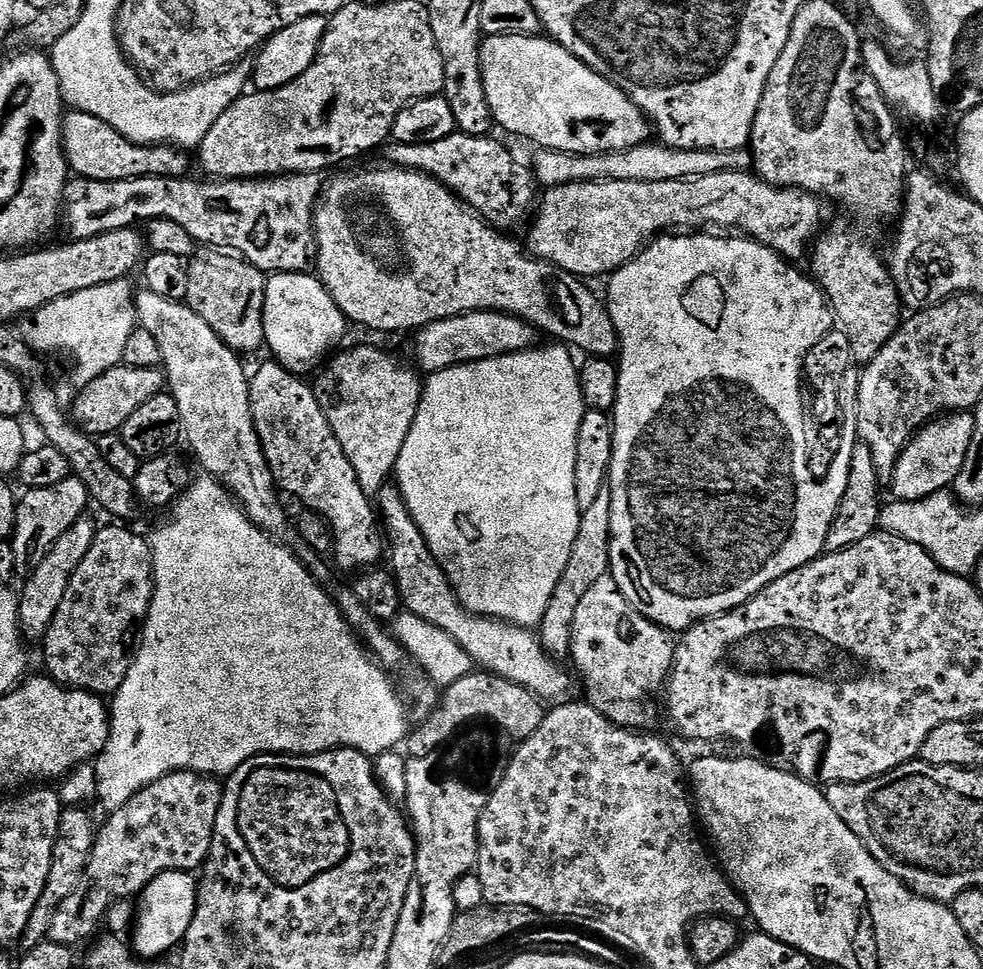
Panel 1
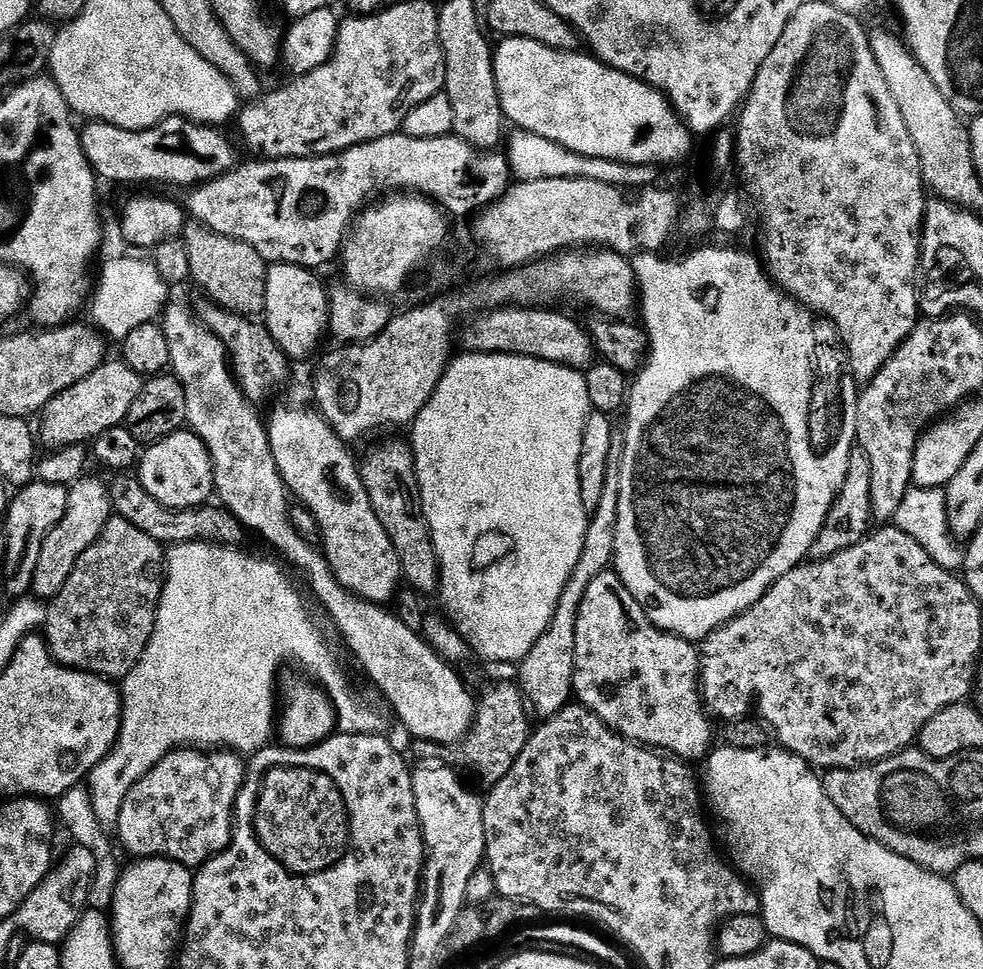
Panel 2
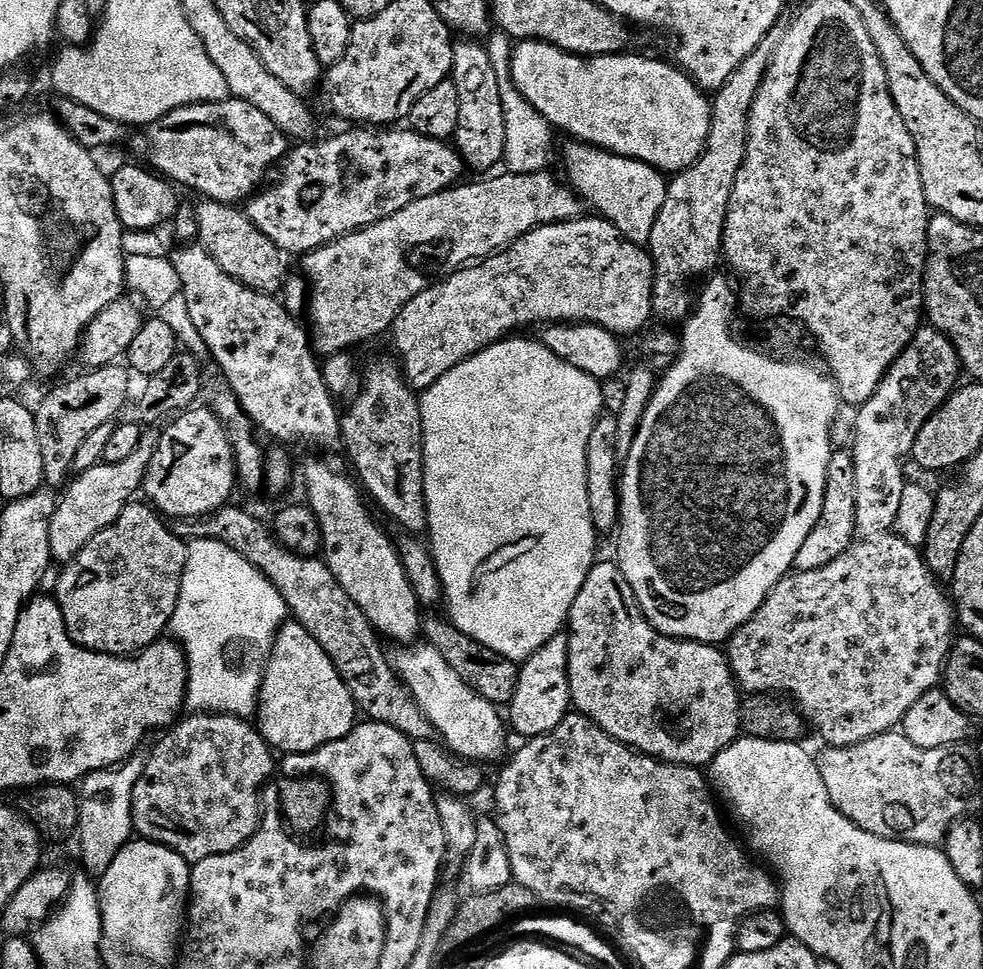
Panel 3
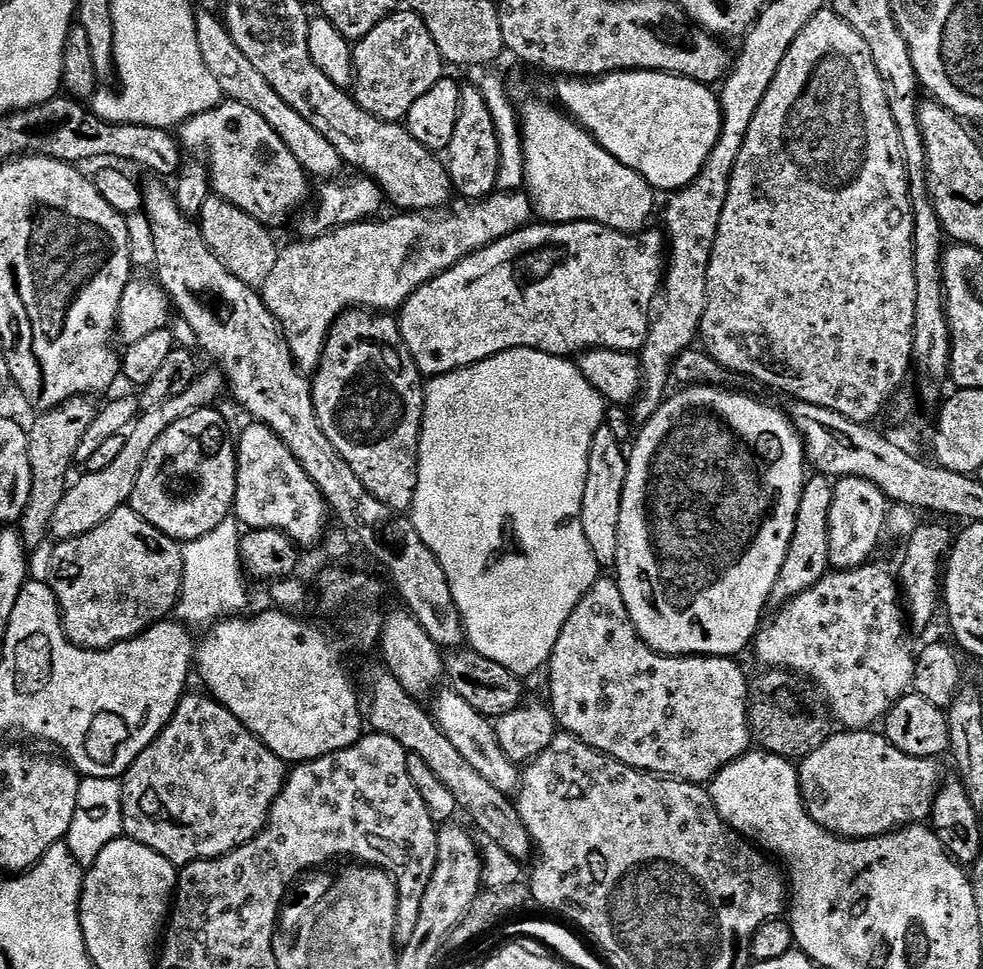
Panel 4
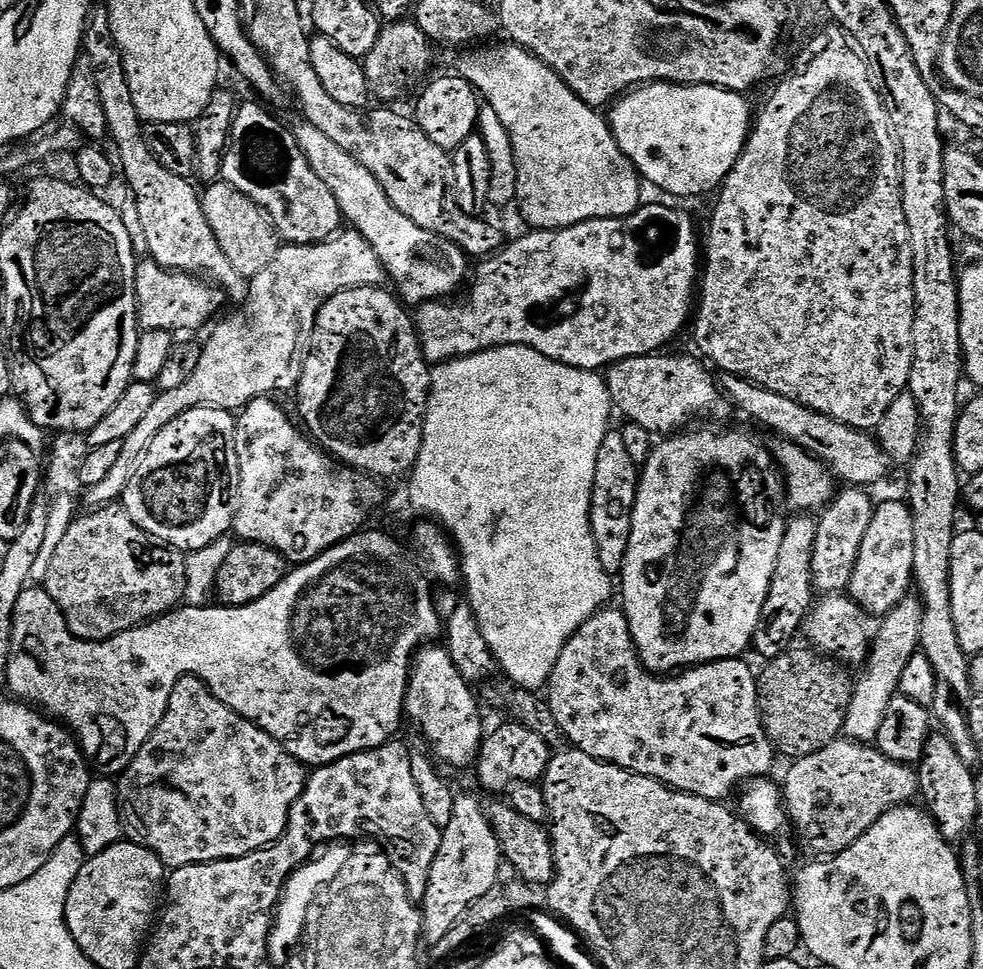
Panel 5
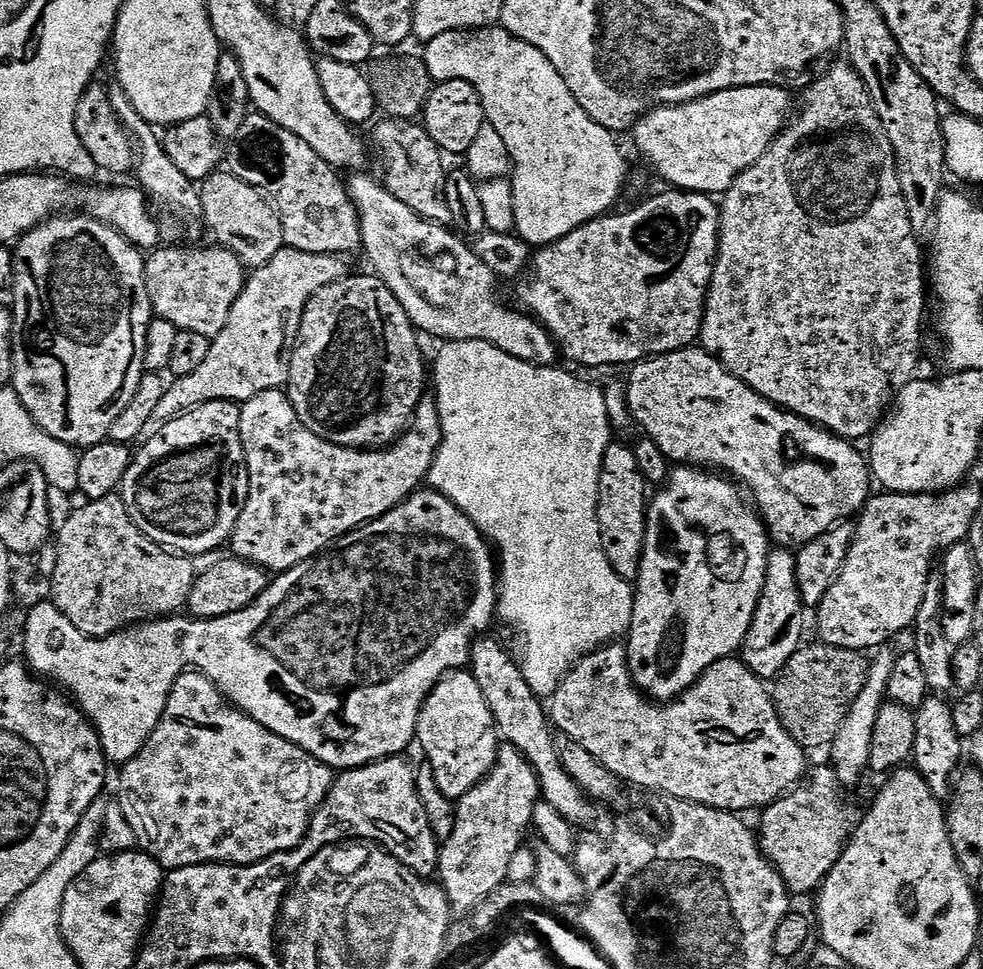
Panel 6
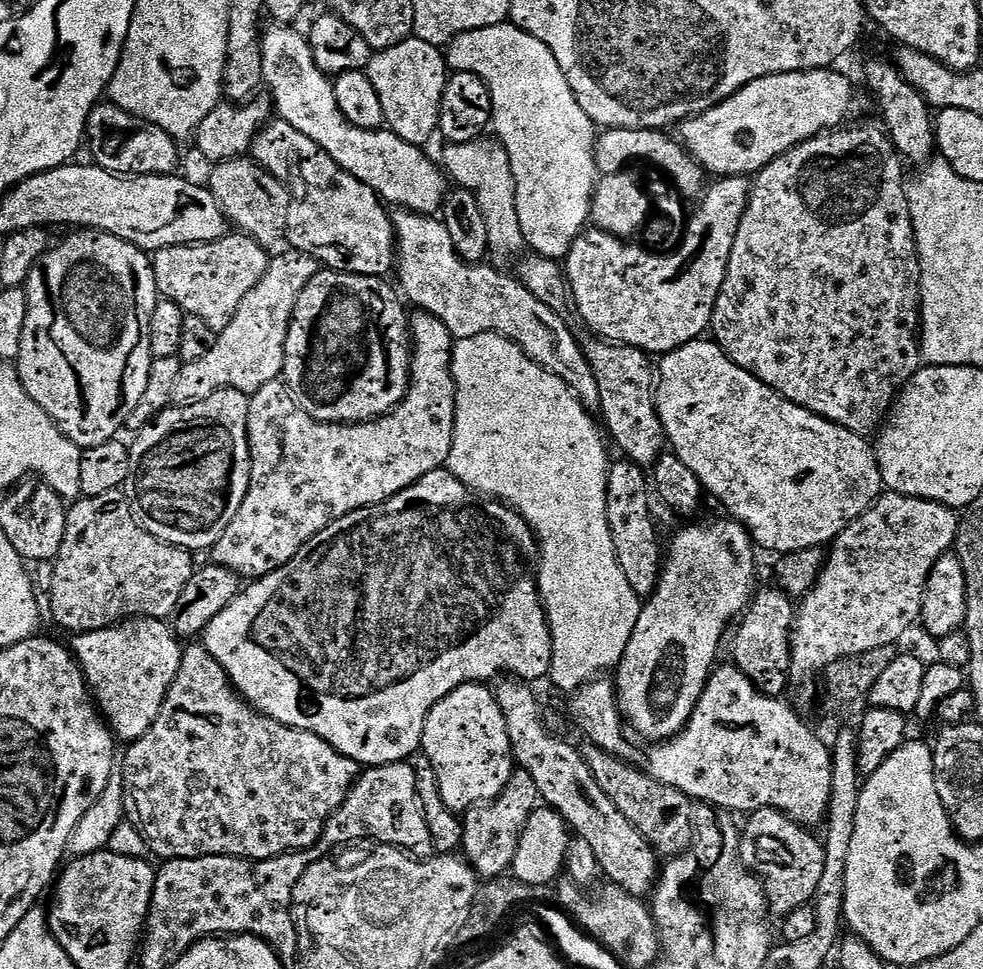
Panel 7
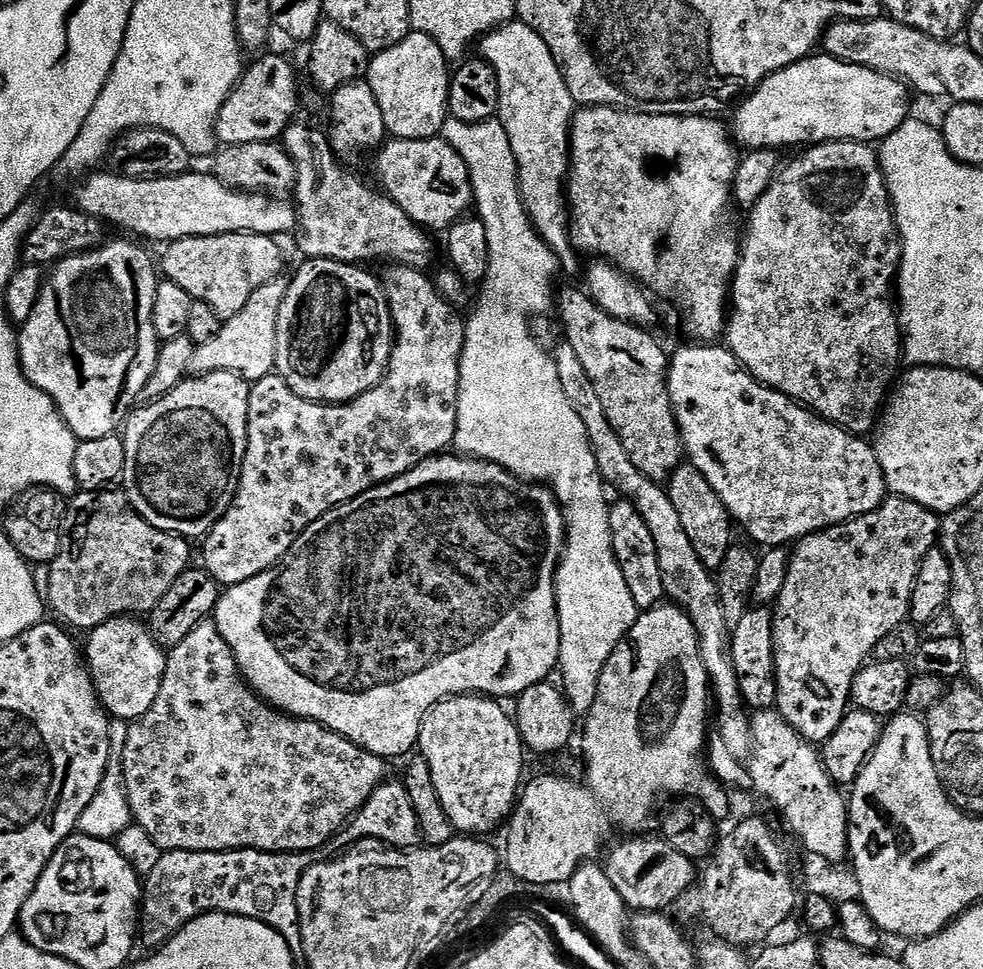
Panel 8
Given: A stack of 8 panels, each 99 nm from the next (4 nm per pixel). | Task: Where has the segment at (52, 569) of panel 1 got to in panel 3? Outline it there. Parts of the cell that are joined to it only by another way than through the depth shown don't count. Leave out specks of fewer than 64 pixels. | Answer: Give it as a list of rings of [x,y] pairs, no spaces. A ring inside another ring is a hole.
[[[148,438],[141,439],[138,450],[134,450],[134,454],[126,458],[126,462],[121,464],[101,462],[95,468],[79,473],[75,477],[76,481],[73,479],[63,489],[65,490],[64,497],[62,495],[59,497],[56,513],[48,521],[48,551],[53,561],[71,562],[75,560],[80,551],[99,532],[109,528],[126,511],[131,505],[128,503],[131,502],[132,495],[141,491],[144,473],[148,470],[153,451],[153,441],[151,439],[148,441]]]

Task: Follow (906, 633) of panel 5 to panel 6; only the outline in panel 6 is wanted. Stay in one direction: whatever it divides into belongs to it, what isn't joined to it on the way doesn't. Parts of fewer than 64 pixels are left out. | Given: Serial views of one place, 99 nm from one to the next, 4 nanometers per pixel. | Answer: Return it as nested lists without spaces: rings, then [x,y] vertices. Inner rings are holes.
[[[884,646],[871,657],[869,674],[858,698],[854,698],[853,704],[846,714],[845,721],[842,722],[841,729],[830,745],[832,752],[831,765],[835,768],[840,783],[851,788],[859,782],[870,768],[870,742],[874,742],[874,724],[878,722],[878,710],[886,702],[888,687],[890,686],[890,673],[894,671],[894,662],[897,658],[895,651],[891,652],[891,647]]]

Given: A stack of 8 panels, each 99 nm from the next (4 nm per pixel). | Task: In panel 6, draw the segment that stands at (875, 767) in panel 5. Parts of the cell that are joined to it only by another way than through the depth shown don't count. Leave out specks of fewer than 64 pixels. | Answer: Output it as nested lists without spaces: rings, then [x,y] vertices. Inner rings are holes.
[[[832,766],[826,768],[811,769],[810,775],[803,782],[795,785],[787,794],[778,800],[772,801],[759,813],[760,828],[758,827],[758,839],[760,848],[764,855],[775,864],[784,879],[789,893],[804,896],[807,892],[815,893],[828,877],[830,870],[838,862],[843,854],[846,841],[856,830],[856,825],[862,819],[861,809],[856,809],[848,801],[848,793],[843,784],[840,783],[838,774]]]

